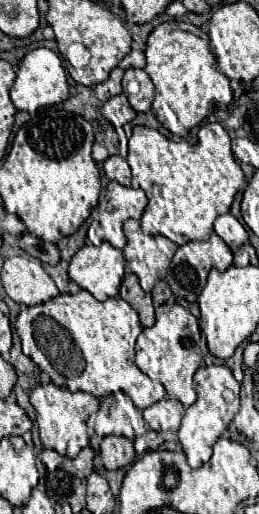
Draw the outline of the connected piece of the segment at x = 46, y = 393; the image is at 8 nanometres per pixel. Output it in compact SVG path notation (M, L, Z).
M49 383L49 385L39 385L31 391L31 405L35 407L35 413L37 413L37 425L39 425L43 447L55 449L57 453L73 459L79 455L81 449L89 445L87 419L93 411L99 409L97 397L83 391L71 393L65 387L55 387L53 383Z

